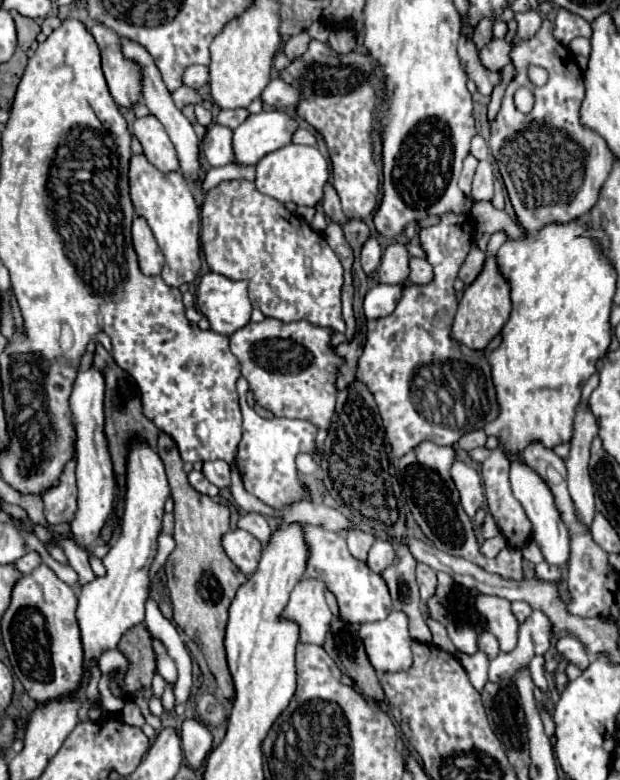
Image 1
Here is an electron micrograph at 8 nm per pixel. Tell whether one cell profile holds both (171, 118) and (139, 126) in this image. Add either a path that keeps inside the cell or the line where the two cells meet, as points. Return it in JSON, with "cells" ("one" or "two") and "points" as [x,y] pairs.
{"cells":"two","points":[[150,114],[155,115],[161,121],[167,135],[171,138],[179,158],[180,170]]}

